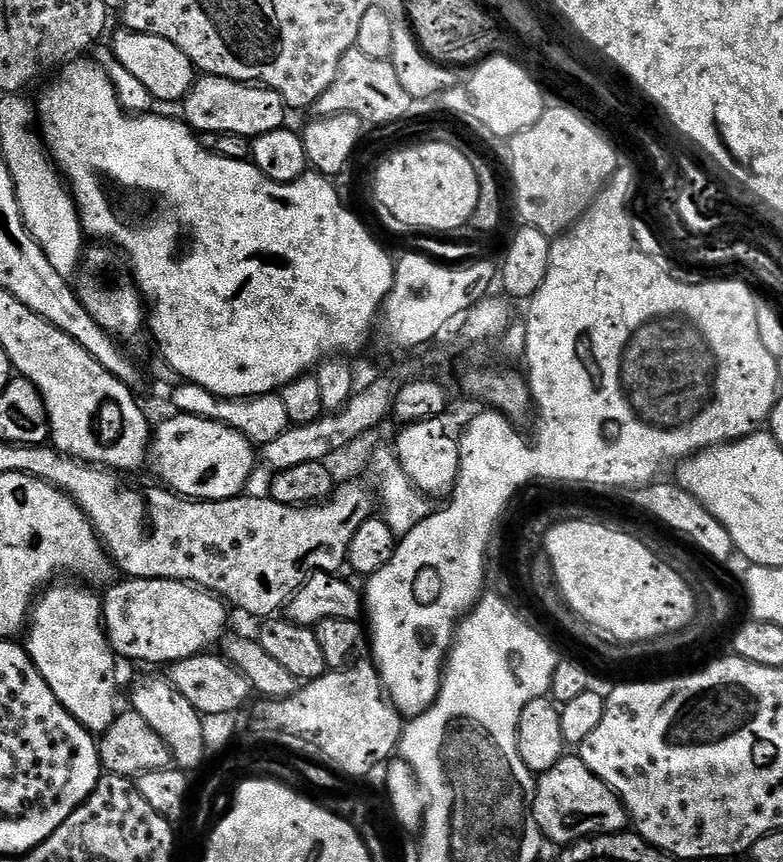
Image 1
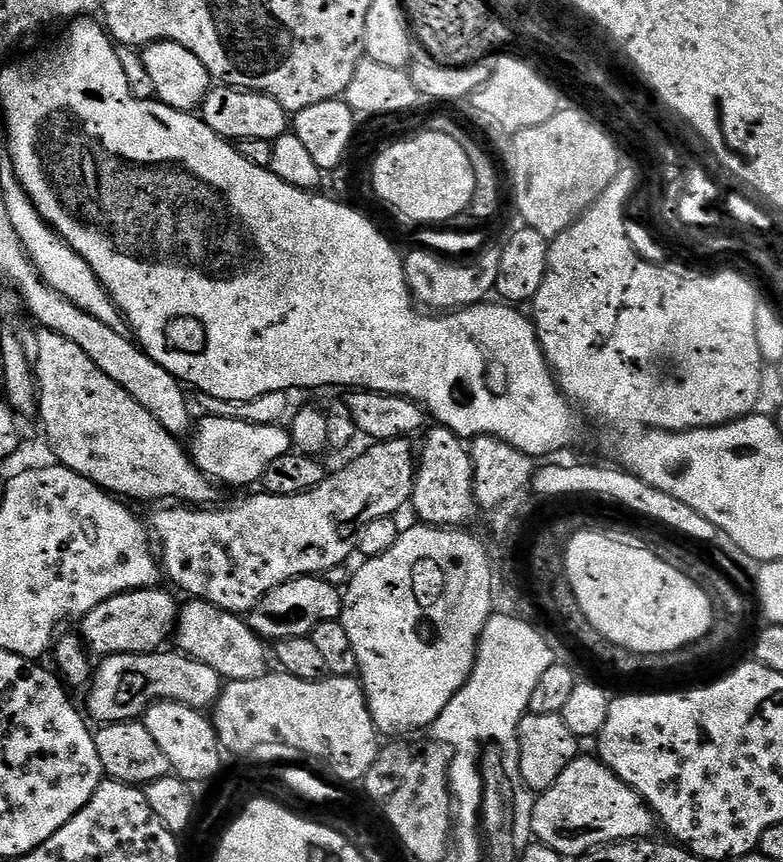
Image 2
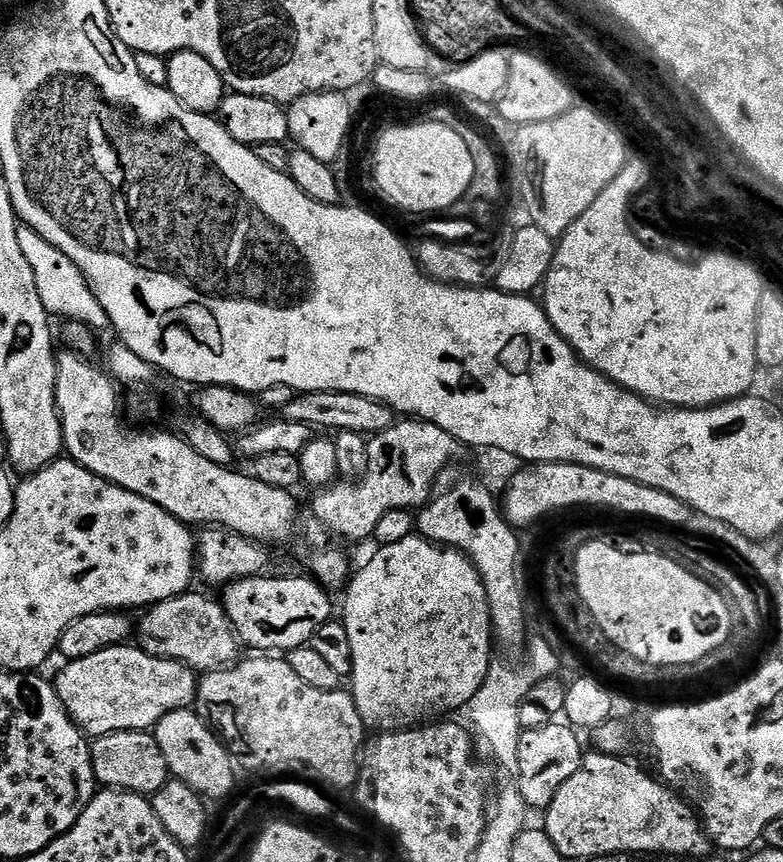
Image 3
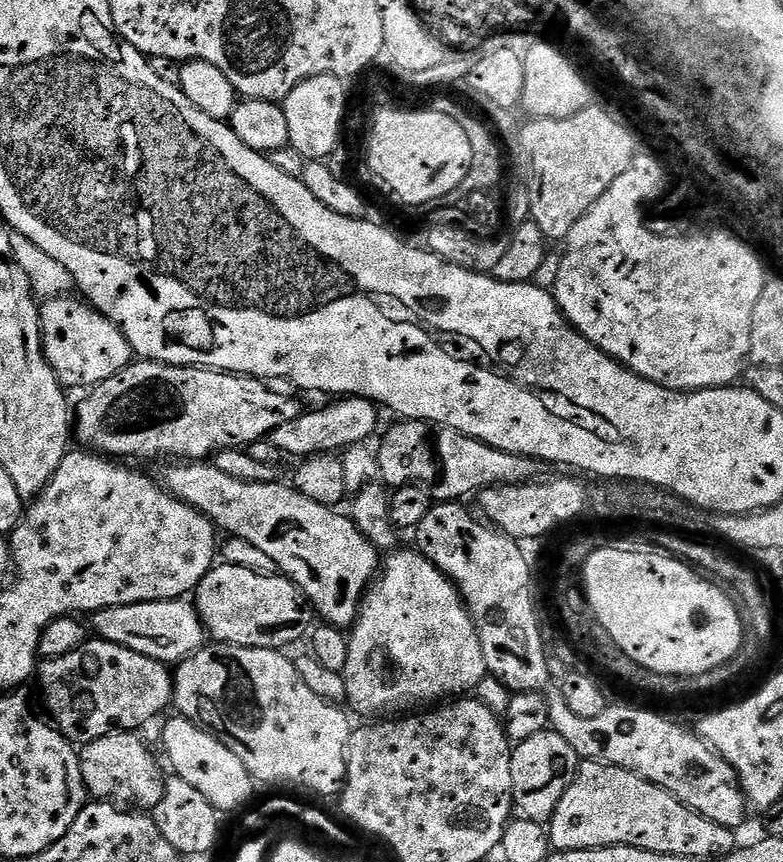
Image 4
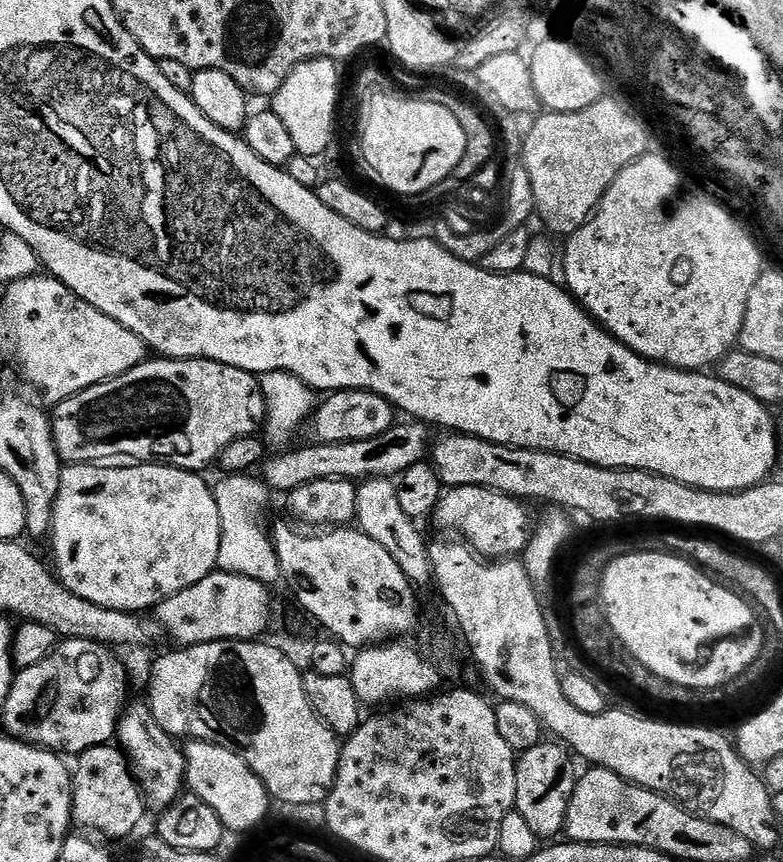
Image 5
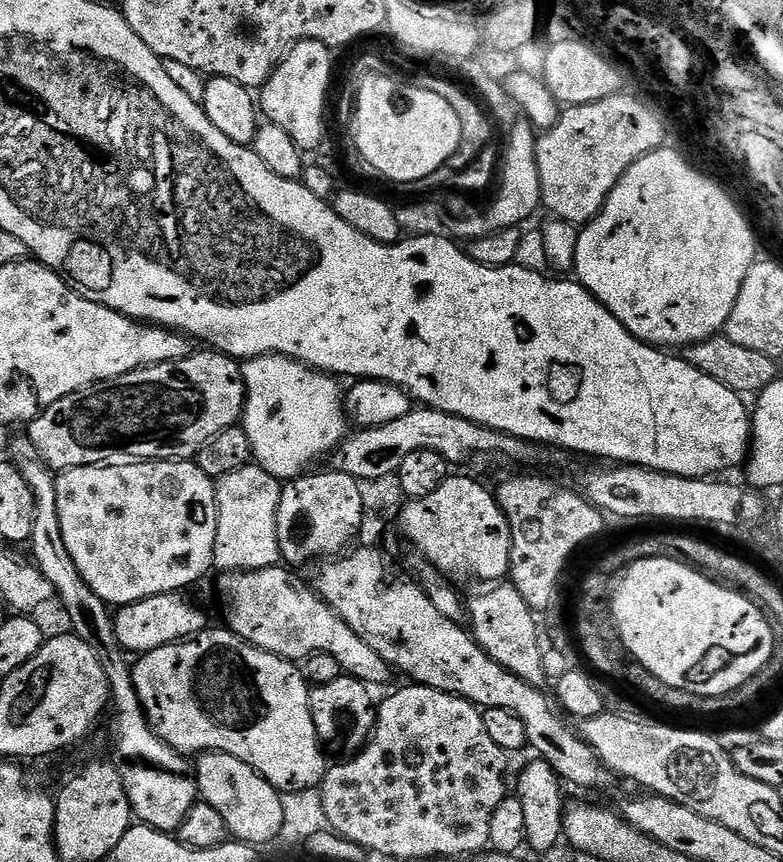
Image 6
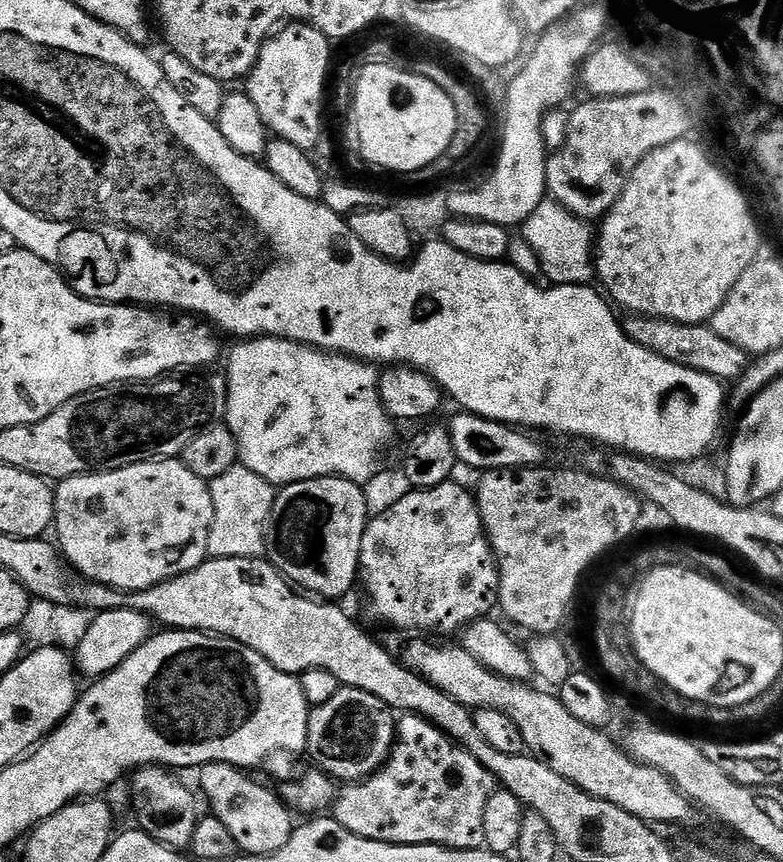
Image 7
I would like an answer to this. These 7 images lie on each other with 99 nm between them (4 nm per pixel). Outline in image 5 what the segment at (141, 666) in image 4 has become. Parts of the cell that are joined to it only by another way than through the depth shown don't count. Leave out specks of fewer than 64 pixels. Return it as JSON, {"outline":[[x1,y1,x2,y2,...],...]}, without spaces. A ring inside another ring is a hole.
{"outline":[[61,639,56,648,42,662,17,671,10,698,2,709,3,731,16,740,39,744,61,754,79,754,99,744,109,743,116,735,116,724,129,701,128,672,116,661,111,647,95,644,92,640]]}

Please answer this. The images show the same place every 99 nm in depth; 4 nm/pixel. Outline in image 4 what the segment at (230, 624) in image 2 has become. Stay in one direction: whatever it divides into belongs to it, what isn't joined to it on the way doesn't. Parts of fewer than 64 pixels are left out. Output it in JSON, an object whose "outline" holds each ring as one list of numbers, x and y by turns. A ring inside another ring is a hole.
{"outline":[[184,598,110,606,95,612,91,620,91,627,94,632,96,627,95,635,99,639,126,650,134,650,134,654,154,658,169,666,175,666,186,657,193,656,206,643,206,629,196,613,196,605]]}

